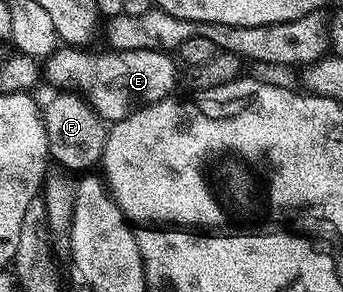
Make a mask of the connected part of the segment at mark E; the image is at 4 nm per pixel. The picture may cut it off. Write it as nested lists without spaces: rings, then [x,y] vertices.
[[[63,45],[54,54],[51,54],[49,58],[45,59],[44,78],[47,83],[50,81],[52,85],[58,86],[54,88],[69,88],[71,91],[81,94],[86,99],[86,103],[107,124],[113,124],[122,118],[127,118],[138,107],[151,106],[160,100],[171,97],[175,93],[174,85],[178,82],[180,66],[165,50],[137,50],[136,52],[119,50],[117,52],[105,52],[106,54],[100,54],[97,57],[86,53],[90,52]]]

